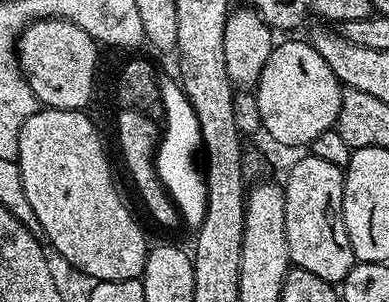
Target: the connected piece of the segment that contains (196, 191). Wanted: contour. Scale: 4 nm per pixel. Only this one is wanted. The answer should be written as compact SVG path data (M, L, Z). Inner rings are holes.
M163 78L159 82L164 124L161 137L159 138L158 152L155 154L155 165L157 167L158 177L165 183L170 197L173 198L174 205L178 209L183 224L185 225L186 223L192 229L196 229L201 225L207 211L206 180L201 171L199 160L198 163L196 161L196 157L198 156L199 158L200 155L202 136L199 131L199 120L196 119L196 113L192 109L191 101L187 98L186 92L183 91L181 84L175 78L172 79Z

